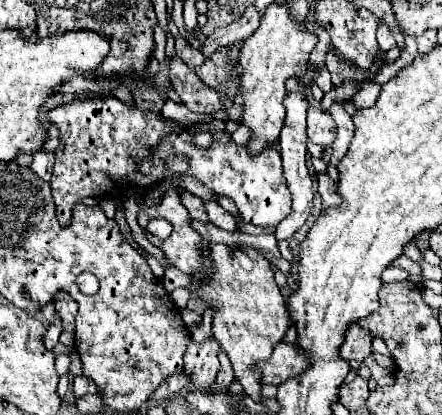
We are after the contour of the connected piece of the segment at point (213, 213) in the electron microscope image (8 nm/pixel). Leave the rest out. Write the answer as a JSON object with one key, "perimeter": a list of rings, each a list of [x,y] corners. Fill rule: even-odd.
{"perimeter":[[[203,200],[203,206],[205,206],[207,218],[209,218],[211,224],[215,224],[221,230],[229,230],[229,232],[235,232],[237,230],[237,224],[235,224],[233,214],[229,214],[227,210],[223,210],[217,204],[217,200]]]}

